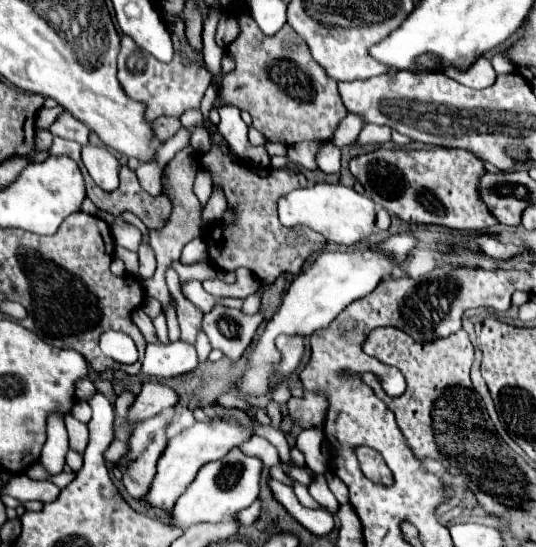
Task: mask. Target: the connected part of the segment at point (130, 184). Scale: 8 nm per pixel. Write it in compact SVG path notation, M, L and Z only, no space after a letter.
M122 166L120 186L114 192L106 192L94 184L94 180L84 172L86 180L86 196L104 212L114 216L122 216L124 212L136 214L150 230L162 226L166 218L170 218L170 200L162 194L148 194L136 178L136 172L128 166Z

